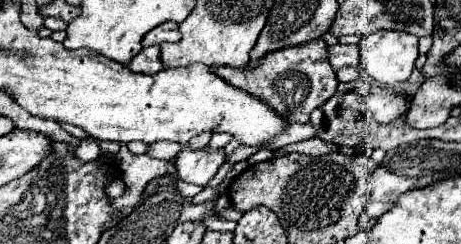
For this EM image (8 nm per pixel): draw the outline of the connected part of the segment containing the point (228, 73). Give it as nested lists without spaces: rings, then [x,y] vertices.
[[[322,38],[310,40],[310,44],[298,44],[298,48],[270,52],[270,56],[262,58],[258,68],[214,68],[214,72],[232,86],[268,102],[280,116],[294,122],[308,122],[310,112],[322,106],[338,86],[338,78],[328,62],[326,42]]]

